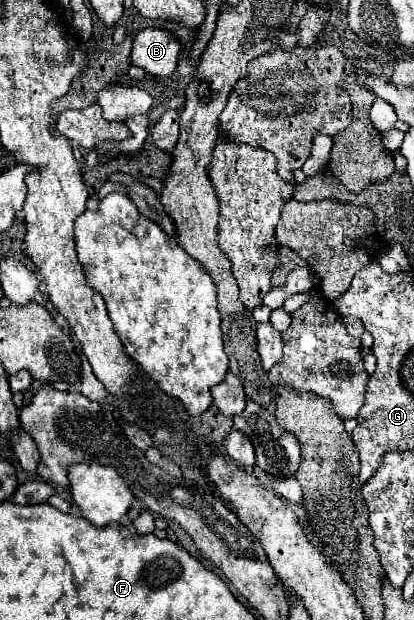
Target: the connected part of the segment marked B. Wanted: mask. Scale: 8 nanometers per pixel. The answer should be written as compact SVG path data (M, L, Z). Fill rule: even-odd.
M146 27L132 43L130 63L142 67L152 77L170 77L176 71L180 43L164 29Z

